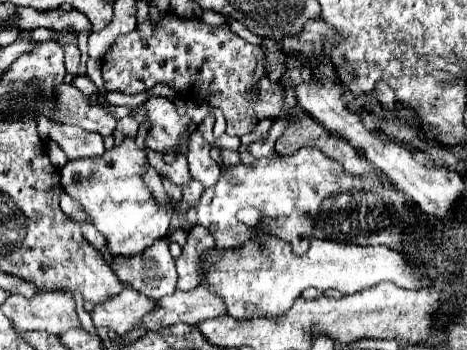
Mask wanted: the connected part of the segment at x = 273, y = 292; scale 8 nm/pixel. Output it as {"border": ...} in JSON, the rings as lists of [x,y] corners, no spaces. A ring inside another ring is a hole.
{"border":[[[268,236],[248,241],[242,249],[208,249],[202,257],[200,275],[208,291],[224,299],[230,317],[246,319],[256,315],[284,315],[284,311],[288,311],[308,287],[316,287],[320,291],[338,289],[342,295],[352,295],[384,281],[390,281],[402,289],[424,289],[440,275],[440,271],[434,267],[412,267],[398,251],[386,245],[362,247],[312,239],[308,253],[296,257],[292,255],[288,243]],[[257,242],[272,246],[273,251],[262,253]]]}

